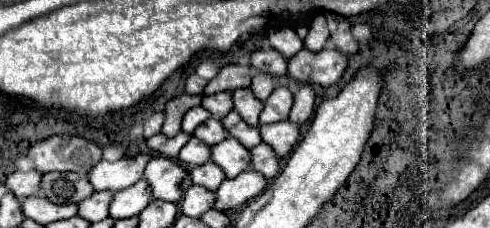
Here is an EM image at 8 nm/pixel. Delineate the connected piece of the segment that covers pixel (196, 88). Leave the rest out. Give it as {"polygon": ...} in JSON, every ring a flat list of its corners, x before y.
{"polygon":[[190,74,188,76,188,80,186,80,186,92,188,94,202,94,202,90,206,88,206,80,204,78,200,78,198,74]]}

